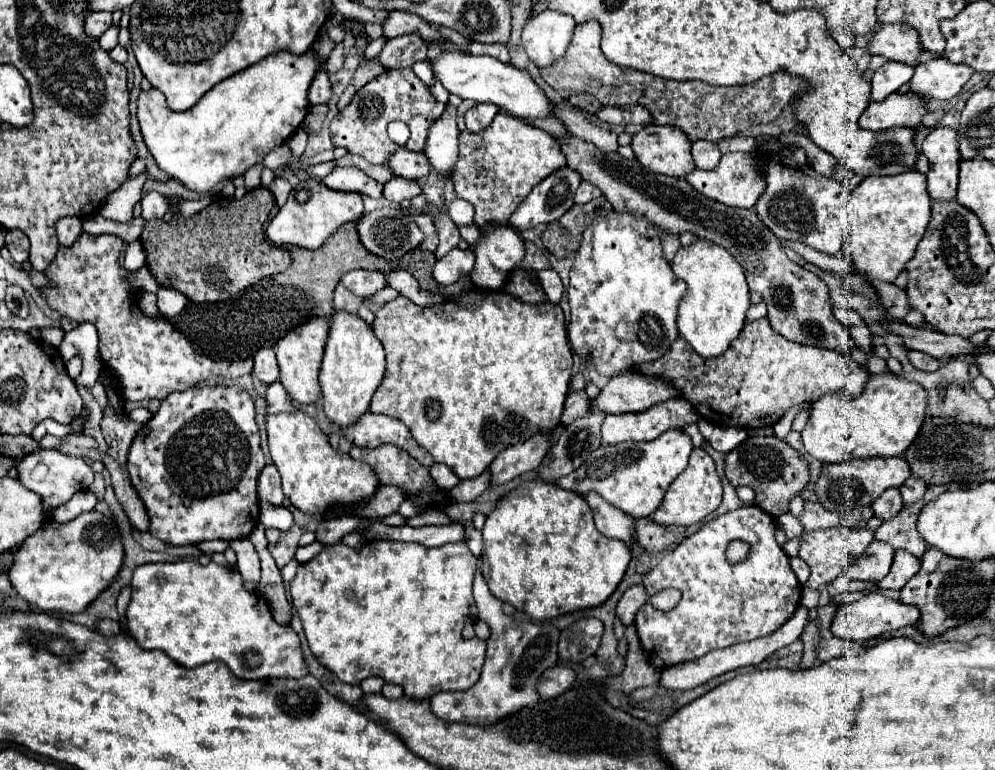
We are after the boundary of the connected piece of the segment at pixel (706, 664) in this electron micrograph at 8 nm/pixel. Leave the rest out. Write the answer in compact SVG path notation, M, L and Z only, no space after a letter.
M798 605L798 611L794 611L794 615L790 617L790 621L786 621L778 631L774 631L774 635L766 635L762 639L754 639L750 643L738 643L734 647L728 647L728 649L722 649L722 651L710 651L710 655L704 655L702 659L696 659L696 661L690 661L690 663L678 663L674 667L666 667L662 671L662 679L660 679L660 685L666 687L666 689L694 689L726 671L734 671L738 667L746 667L746 665L758 665L762 663L770 653L790 645L792 641L796 641L804 627L806 627L806 621L808 621L808 611L806 607Z

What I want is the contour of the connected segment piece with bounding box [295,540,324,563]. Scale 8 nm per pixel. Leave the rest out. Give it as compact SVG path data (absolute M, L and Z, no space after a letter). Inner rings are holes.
M315 540L311 545L297 547L295 557L299 563L304 563L314 558L322 549L324 549L324 545Z

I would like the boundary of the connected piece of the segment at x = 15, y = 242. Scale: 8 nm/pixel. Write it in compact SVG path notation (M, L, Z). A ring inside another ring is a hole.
M18 229L14 231L8 231L6 233L6 249L10 251L12 259L16 263L24 263L28 261L28 249L30 249L30 241L26 239L26 235Z

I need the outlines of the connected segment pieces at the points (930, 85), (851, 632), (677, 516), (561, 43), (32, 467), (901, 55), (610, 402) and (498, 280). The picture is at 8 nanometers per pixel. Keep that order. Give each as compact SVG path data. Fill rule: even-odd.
M936 57L928 63L920 63L914 69L914 75L910 79L910 91L934 99L952 99L962 91L972 73L972 67L954 65L948 59Z
M870 593L860 597L858 601L842 605L832 621L832 633L842 637L842 639L852 639L852 641L868 641L874 637L880 637L884 633L916 625L918 623L918 609L904 605L900 601L894 601L890 597L884 597L882 593Z
M694 449L690 455L690 461L688 461L688 467L668 487L662 505L652 515L652 521L662 523L662 525L674 525L676 523L680 527L690 527L690 525L702 521L714 509L718 509L720 501L722 501L722 483L720 483L720 477L716 473L714 461L704 449Z
M540 11L530 17L522 29L522 43L530 59L538 65L550 65L560 59L570 43L576 21L560 11Z
M40 449L36 453L26 455L20 463L18 463L18 479L32 489L34 493L38 493L42 497L42 509L44 515L50 515L54 509L58 509L60 505L64 505L74 493L78 491L86 491L92 481L94 481L94 471L84 463L82 457L74 457L74 455L64 455L58 449Z
M878 25L868 41L868 51L872 55L882 55L890 61L902 61L918 65L916 59L922 53L918 33L910 25Z
M624 373L610 379L598 397L590 399L590 407L606 413L646 411L652 405L678 397L674 387L660 377L646 377L638 373Z
M508 225L494 227L492 231L480 233L474 255L476 265L470 273L472 283L482 289L498 291L524 259L524 241Z

